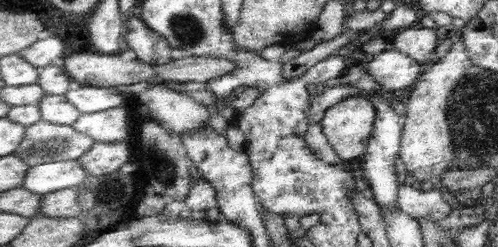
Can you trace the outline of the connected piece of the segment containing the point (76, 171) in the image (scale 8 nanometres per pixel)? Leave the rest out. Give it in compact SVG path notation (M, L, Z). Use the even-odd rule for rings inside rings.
M80 160L53 161L29 167L22 186L38 194L48 194L81 184L88 177L88 171Z

